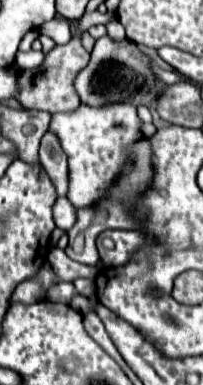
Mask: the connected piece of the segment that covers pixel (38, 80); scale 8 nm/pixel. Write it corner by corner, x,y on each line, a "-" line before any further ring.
72,37
66,45
56,45
50,53
46,53
46,61
40,67
20,71
18,101
26,109
38,109
38,111
48,111
48,113
76,111
76,107
80,105
80,99
74,93
72,81
78,75
78,71
88,65
88,59
90,59
90,55
86,53
86,49
82,47
78,37

